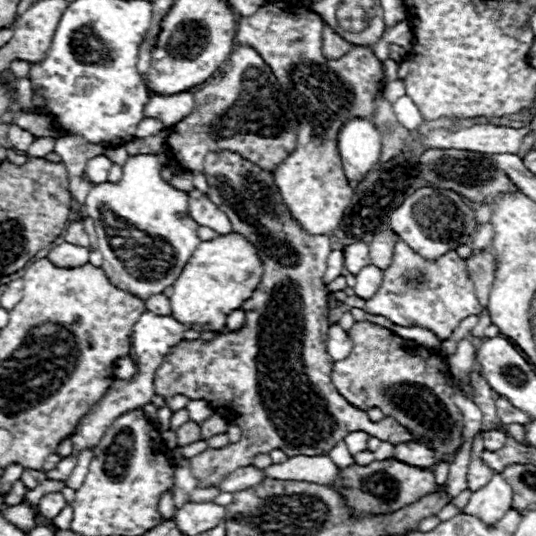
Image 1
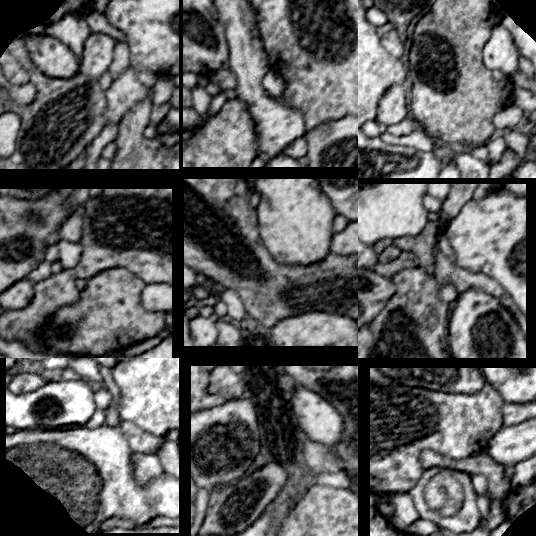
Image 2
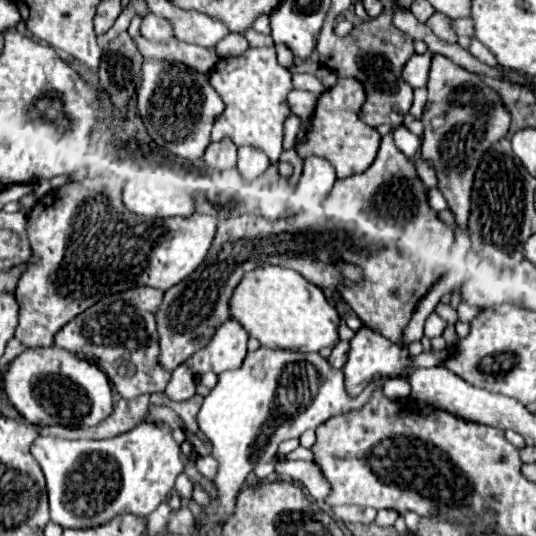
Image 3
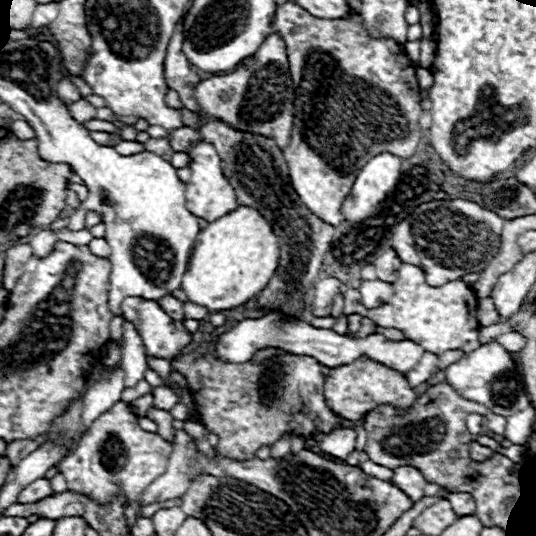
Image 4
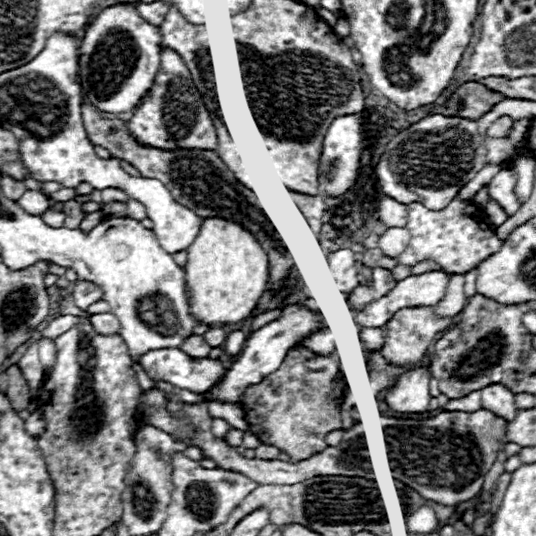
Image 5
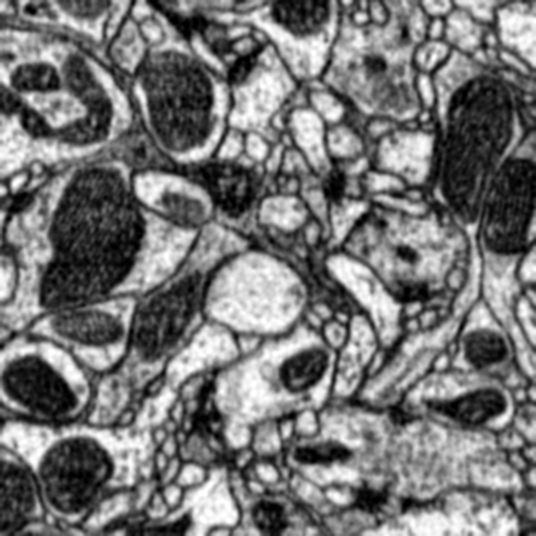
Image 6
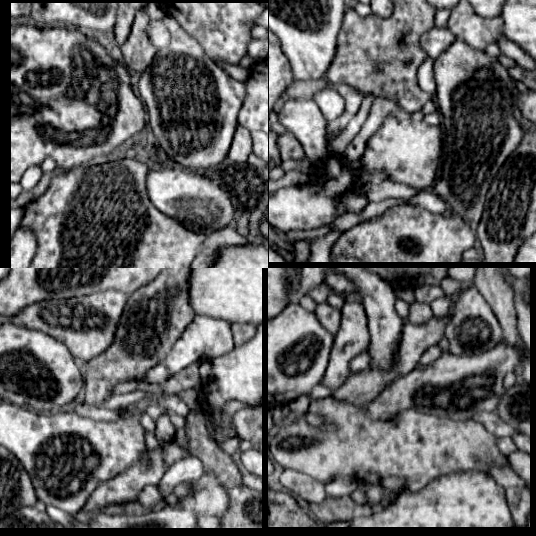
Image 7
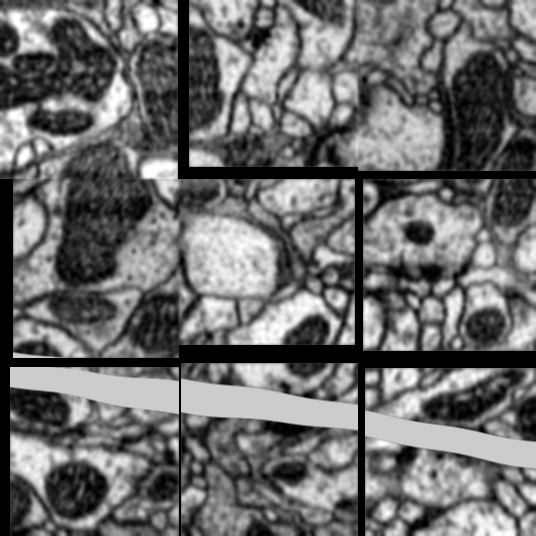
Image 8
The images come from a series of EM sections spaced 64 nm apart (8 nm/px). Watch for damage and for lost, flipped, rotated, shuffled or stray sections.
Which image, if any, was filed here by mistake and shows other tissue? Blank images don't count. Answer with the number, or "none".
none

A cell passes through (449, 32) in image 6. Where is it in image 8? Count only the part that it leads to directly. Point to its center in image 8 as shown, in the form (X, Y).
(488, 24)

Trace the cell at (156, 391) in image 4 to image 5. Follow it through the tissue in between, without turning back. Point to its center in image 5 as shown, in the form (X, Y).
(219, 427)

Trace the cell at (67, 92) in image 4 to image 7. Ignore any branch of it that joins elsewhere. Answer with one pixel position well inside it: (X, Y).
(149, 499)

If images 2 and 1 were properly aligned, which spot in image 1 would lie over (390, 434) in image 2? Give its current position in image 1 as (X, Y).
(336, 90)

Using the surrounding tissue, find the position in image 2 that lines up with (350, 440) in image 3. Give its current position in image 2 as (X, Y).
(346, 85)

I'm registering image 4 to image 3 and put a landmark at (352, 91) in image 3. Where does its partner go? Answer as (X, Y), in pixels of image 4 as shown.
(406, 409)

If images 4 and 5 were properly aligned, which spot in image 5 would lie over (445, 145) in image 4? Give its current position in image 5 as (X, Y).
(385, 80)

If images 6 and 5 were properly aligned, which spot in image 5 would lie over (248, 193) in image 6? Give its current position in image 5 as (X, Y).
(353, 236)

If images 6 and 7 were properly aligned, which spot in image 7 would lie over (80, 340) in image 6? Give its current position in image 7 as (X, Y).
(74, 332)

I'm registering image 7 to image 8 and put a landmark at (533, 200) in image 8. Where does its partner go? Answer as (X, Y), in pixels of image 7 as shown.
(526, 214)

